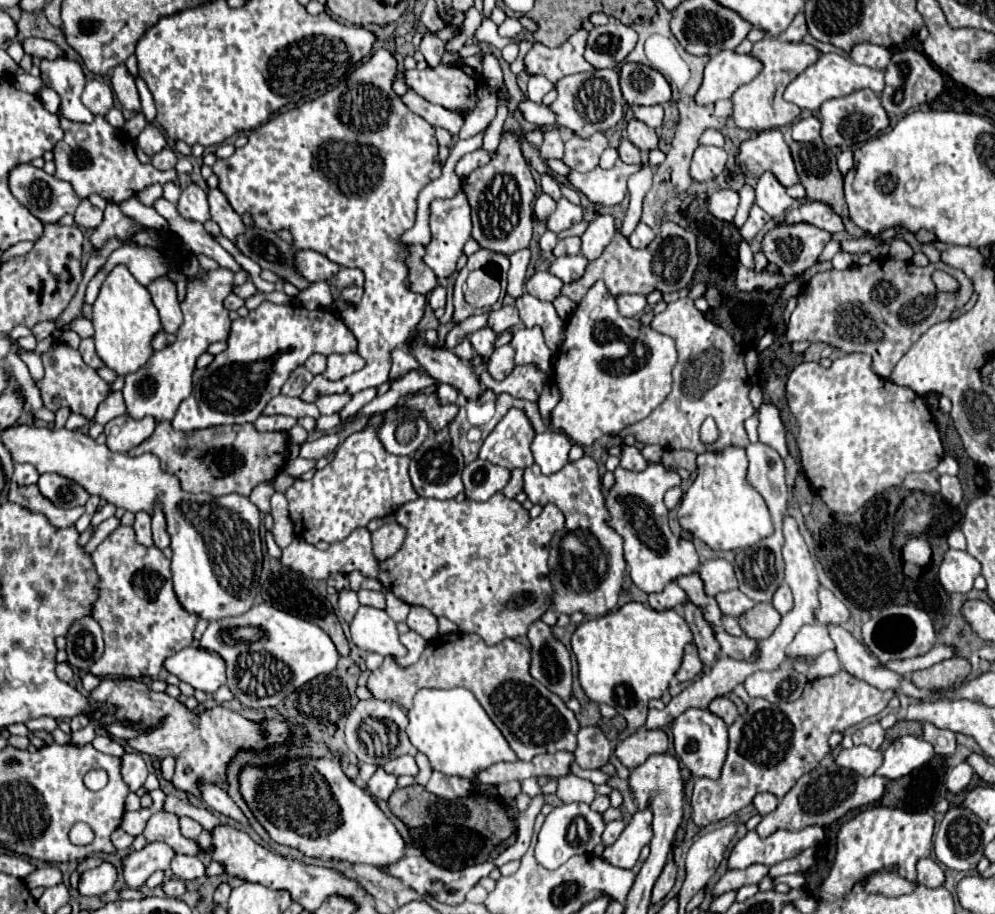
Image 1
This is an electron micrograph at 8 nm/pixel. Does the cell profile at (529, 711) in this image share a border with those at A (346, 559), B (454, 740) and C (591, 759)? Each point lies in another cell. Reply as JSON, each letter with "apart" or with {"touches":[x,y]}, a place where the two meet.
{"A":{"touches":[483,639]},"B":{"touches":[481,707]},"C":{"touches":[576,739]}}

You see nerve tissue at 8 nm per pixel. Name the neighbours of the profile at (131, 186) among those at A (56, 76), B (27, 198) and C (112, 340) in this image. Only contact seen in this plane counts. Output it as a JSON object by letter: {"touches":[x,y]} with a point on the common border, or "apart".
{"A":{"touches":[76,121]},"B":{"touches":[70,184]},"C":"apart"}

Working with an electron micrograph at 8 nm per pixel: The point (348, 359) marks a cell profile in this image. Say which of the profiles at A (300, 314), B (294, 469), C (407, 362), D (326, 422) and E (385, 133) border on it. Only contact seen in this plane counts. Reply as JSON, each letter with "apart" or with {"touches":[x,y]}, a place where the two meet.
{"A":{"touches":[341,353]},"B":"apart","C":"apart","D":"apart","E":{"touches":[347,375]}}

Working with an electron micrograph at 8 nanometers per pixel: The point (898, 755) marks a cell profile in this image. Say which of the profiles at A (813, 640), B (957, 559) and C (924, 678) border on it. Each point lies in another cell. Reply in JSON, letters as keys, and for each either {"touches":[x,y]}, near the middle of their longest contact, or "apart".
{"A":"apart","B":"apart","C":"apart"}

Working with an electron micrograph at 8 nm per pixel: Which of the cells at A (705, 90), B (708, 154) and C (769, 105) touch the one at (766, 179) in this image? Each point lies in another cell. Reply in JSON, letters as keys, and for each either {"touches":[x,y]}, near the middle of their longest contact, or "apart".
{"A":"apart","B":"apart","C":"apart"}

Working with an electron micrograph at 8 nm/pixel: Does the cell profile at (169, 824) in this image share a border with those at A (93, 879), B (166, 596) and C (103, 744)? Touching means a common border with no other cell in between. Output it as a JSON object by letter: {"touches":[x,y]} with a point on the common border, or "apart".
{"A":"apart","B":"apart","C":"apart"}

